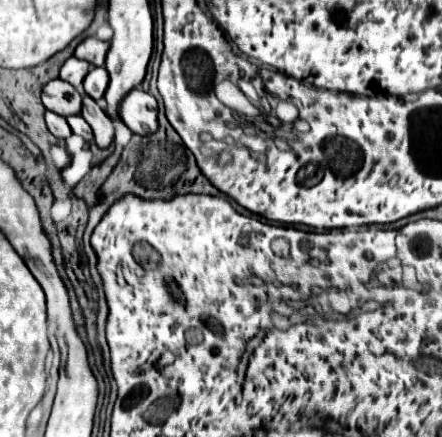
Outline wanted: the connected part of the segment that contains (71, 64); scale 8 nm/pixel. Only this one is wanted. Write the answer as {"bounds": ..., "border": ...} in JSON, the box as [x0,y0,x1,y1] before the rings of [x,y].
{"bounds":[59,57,91,89],"border":[[[69,57],[69,59],[63,63],[59,77],[61,77],[63,81],[71,83],[73,87],[81,89],[83,79],[85,79],[85,75],[89,73],[89,69],[91,69],[91,65],[89,65],[87,61],[81,61],[81,59],[77,59],[77,57]]]}

